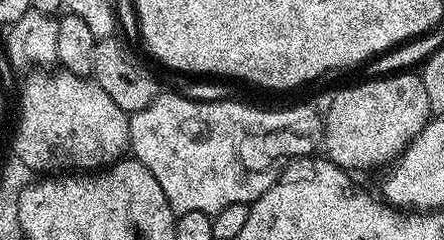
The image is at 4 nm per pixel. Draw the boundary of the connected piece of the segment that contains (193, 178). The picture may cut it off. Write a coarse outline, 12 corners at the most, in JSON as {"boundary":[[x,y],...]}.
{"boundary":[[161,93],[132,158],[174,216],[252,205],[323,115]]}

